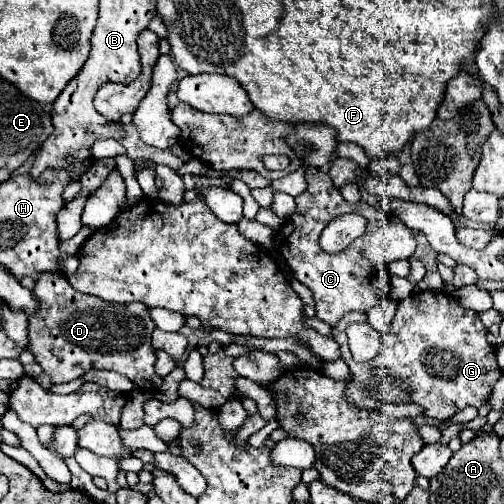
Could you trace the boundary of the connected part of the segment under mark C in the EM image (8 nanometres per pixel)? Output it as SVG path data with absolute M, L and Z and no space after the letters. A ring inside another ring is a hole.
M305 172L305 180L307 180L307 190L295 198L295 212L291 214L291 218L285 220L285 224L275 234L275 244L283 254L283 258L287 260L289 268L293 270L293 276L313 292L317 318L327 322L329 326L335 326L347 312L351 310L369 312L383 298L389 298L389 290L391 290L389 270L385 266L381 268L381 266L373 266L371 262L365 262L361 254L369 236L381 226L381 222L387 216L383 210L373 208L367 202L349 204L341 196L339 188L333 184L329 174L325 172L309 172L309 174ZM343 214L365 216L365 220L369 220L367 230L349 248L341 250L339 254L327 254L319 246L319 236L331 220Z

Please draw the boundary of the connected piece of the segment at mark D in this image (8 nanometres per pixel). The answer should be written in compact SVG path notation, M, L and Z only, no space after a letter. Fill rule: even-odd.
M59 270L57 274L41 274L33 294L39 304L39 314L29 316L27 350L35 356L35 362L39 362L53 384L71 382L89 370L113 370L127 376L145 392L161 386L163 380L153 370L151 334L155 322L151 320L147 306L141 306L141 302L113 304L81 294L69 286Z

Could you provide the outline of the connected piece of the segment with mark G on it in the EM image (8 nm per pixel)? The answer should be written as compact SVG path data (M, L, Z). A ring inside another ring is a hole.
M415 292L409 298L401 300L397 304L391 330L383 340L383 354L389 372L399 376L399 380L405 380L413 392L405 396L401 390L383 384L377 386L377 390L383 390L389 402L415 402L425 408L425 416L439 420L453 418L465 406L479 408L483 404L483 398L489 398L493 384L501 378L495 350L487 342L487 330L481 324L479 316L473 310L461 308L461 304L445 292Z

